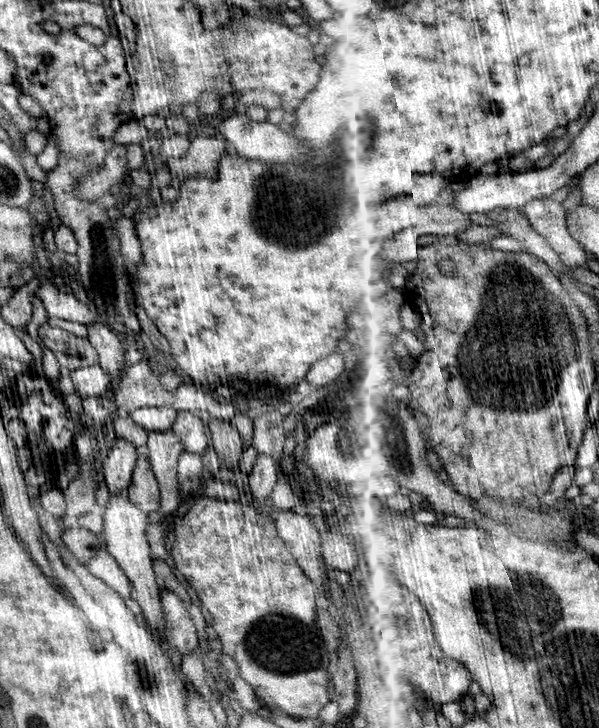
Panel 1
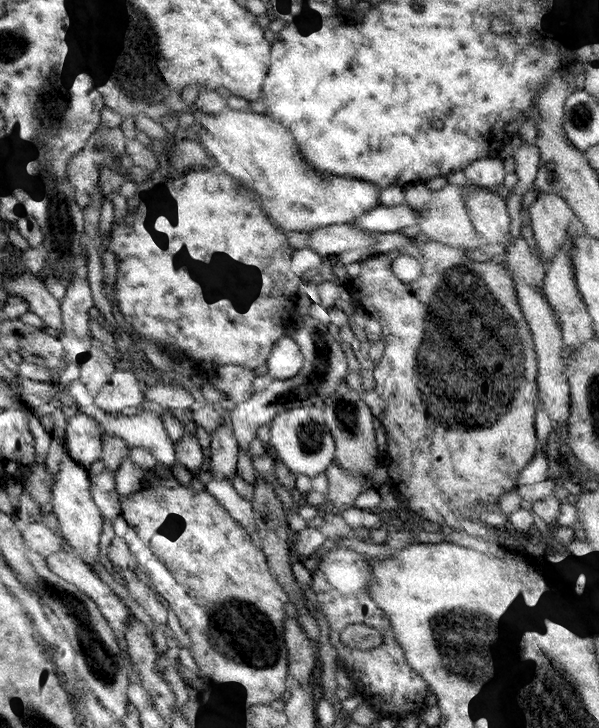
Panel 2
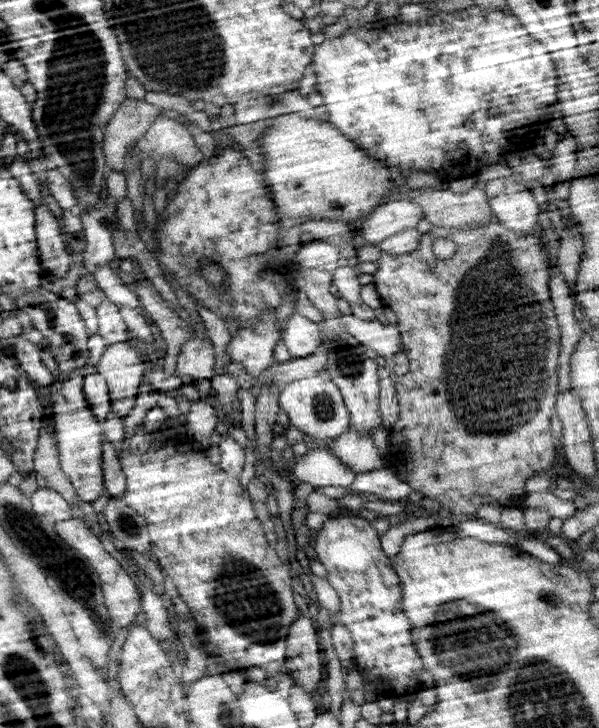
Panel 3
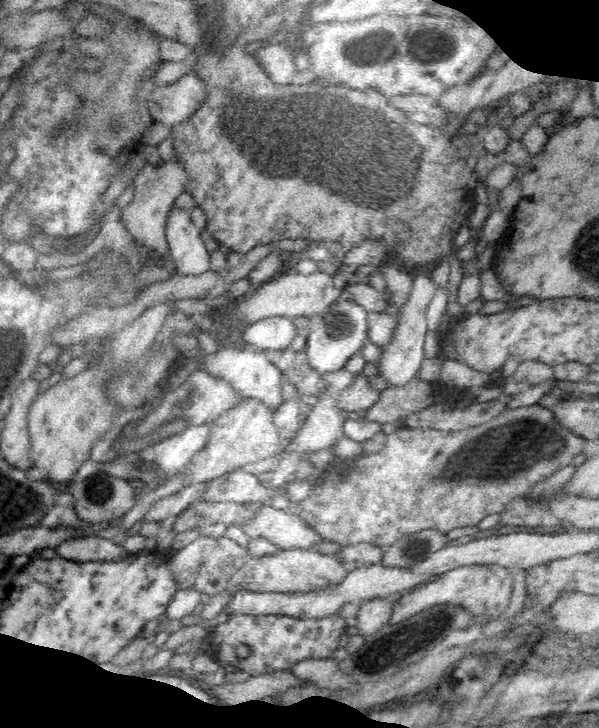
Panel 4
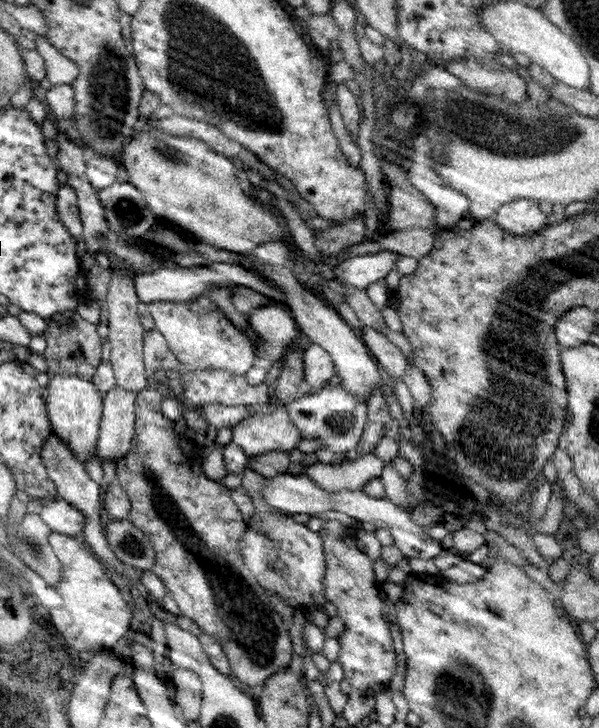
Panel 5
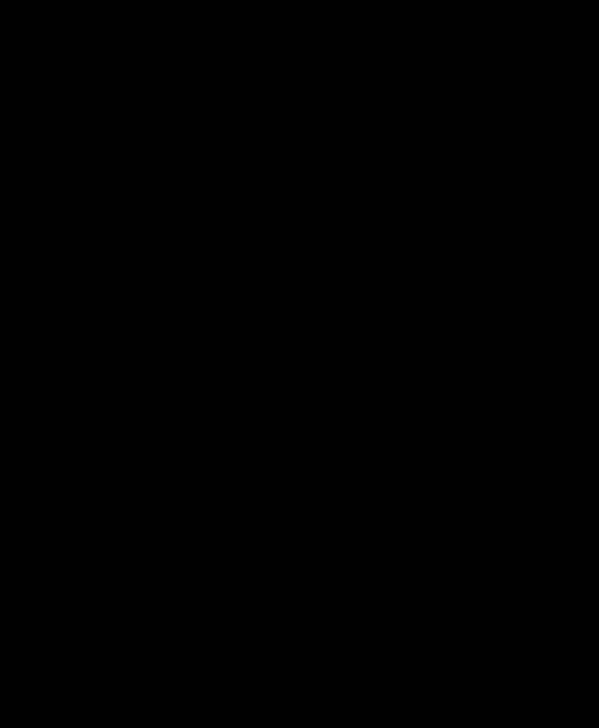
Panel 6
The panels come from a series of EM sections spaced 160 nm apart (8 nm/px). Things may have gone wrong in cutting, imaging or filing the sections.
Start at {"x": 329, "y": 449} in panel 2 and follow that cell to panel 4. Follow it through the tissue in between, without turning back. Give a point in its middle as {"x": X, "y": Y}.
{"x": 341, "y": 332}

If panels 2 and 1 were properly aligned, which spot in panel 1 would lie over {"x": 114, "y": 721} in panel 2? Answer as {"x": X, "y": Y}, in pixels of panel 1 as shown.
{"x": 162, "y": 726}

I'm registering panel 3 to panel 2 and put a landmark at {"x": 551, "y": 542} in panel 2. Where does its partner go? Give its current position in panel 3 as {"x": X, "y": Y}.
{"x": 564, "y": 551}

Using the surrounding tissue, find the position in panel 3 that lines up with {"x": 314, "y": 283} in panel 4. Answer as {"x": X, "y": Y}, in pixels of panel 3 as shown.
{"x": 365, "y": 365}

